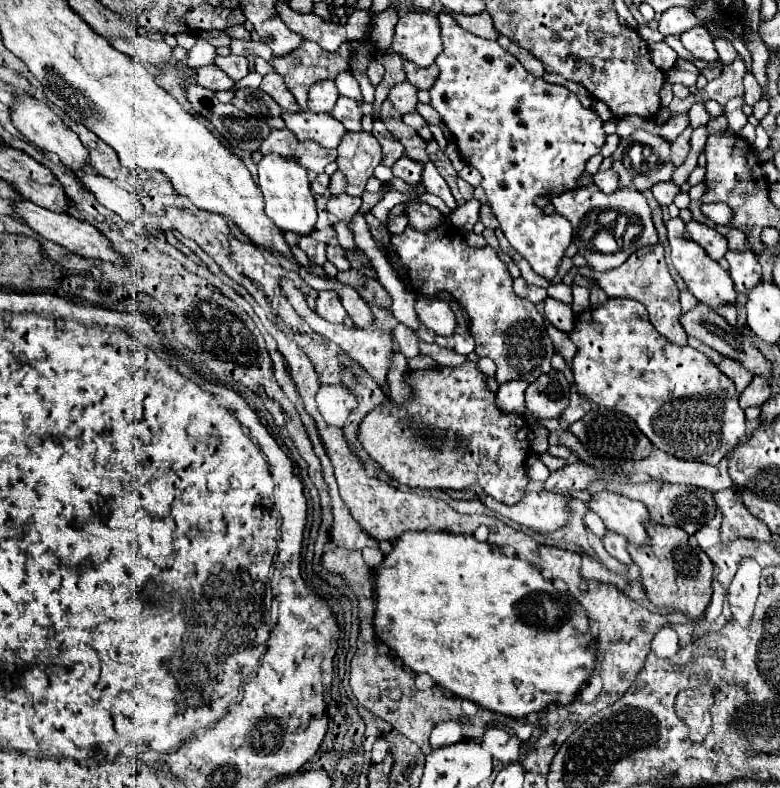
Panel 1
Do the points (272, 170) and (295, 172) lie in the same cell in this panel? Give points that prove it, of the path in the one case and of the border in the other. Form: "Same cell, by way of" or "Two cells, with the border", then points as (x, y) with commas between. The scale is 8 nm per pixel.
Same cell, by way of (283, 169)

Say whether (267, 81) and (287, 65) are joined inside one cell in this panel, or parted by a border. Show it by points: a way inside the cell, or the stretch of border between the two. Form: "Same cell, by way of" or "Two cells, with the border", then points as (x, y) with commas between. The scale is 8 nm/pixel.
Two cells, with the border (273, 71), (276, 71), (284, 78), (288, 90), (292, 92), (300, 107), (300, 111)

